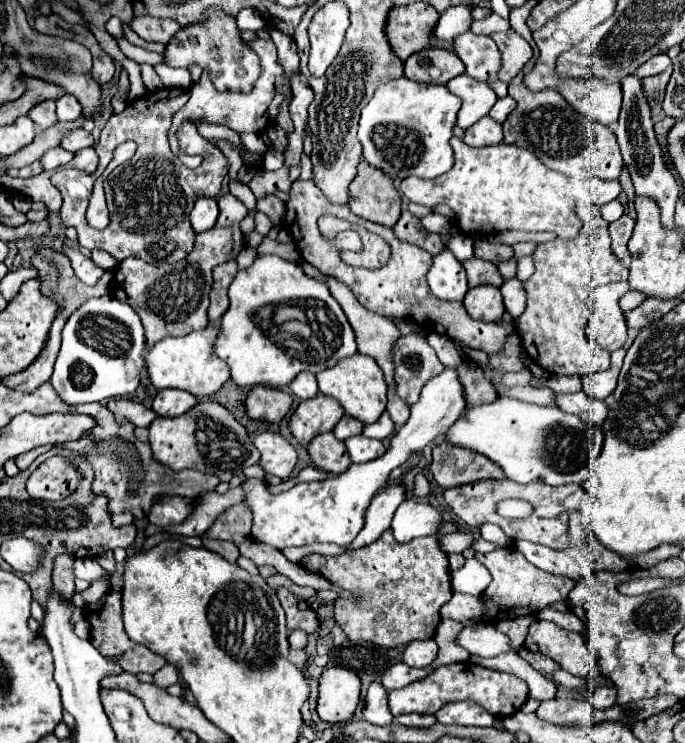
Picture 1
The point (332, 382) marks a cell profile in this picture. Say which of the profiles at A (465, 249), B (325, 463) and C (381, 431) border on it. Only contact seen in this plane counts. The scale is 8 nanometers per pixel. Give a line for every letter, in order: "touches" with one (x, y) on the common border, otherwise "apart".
A: apart
B: apart
C: touches (377, 419)

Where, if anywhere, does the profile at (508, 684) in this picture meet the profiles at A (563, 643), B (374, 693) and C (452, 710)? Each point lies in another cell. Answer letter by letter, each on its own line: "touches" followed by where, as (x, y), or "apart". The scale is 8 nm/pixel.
A: apart
B: touches (388, 706)
C: touches (469, 700)

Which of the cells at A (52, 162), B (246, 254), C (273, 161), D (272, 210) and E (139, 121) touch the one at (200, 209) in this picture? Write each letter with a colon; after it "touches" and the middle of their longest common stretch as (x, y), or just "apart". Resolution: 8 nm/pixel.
A: apart
B: apart
C: apart
D: apart
E: touches (192, 208)

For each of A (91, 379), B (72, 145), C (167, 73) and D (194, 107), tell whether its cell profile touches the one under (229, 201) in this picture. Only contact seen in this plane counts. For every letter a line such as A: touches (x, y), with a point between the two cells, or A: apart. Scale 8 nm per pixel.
A: touches (141, 322)
B: apart
C: apart
D: apart

